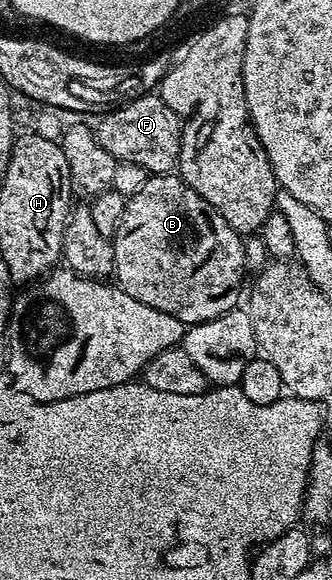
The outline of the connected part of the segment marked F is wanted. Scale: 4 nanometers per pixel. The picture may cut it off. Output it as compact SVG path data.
M156 92L147 93L126 105L118 105L108 110L98 121L101 122L95 125L95 132L99 143L103 151L111 151L117 162L135 163L149 175L169 175L178 168L183 122Z

